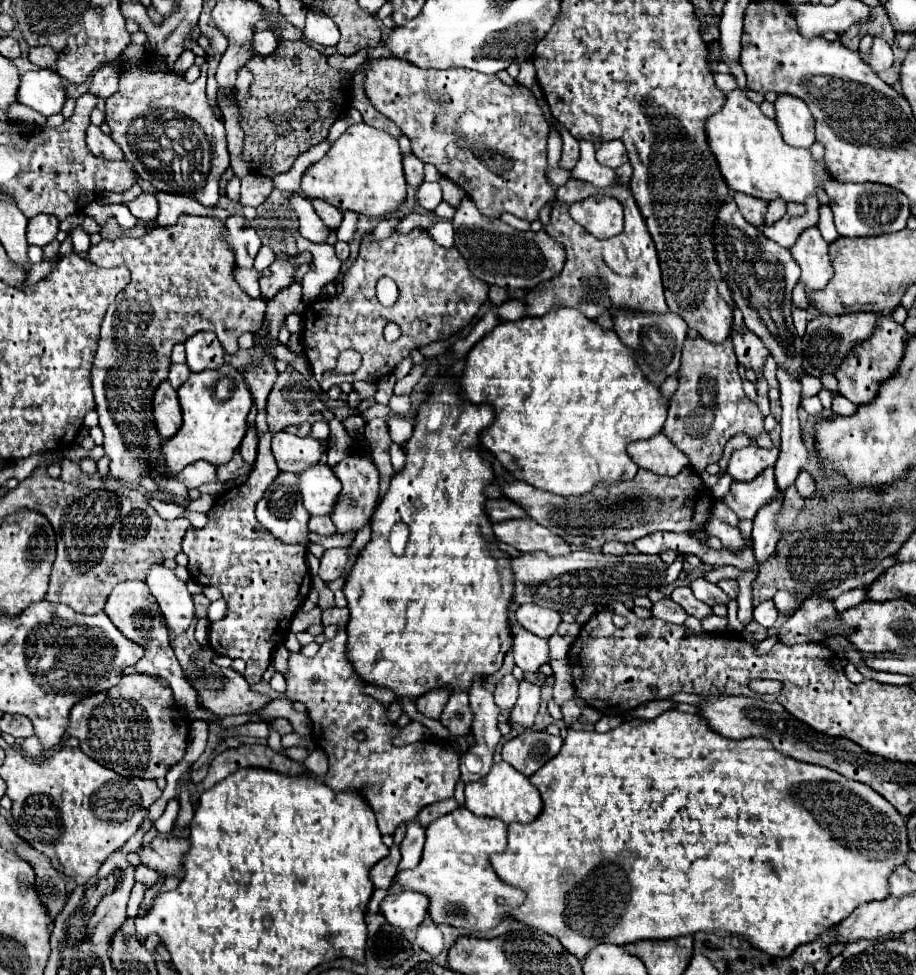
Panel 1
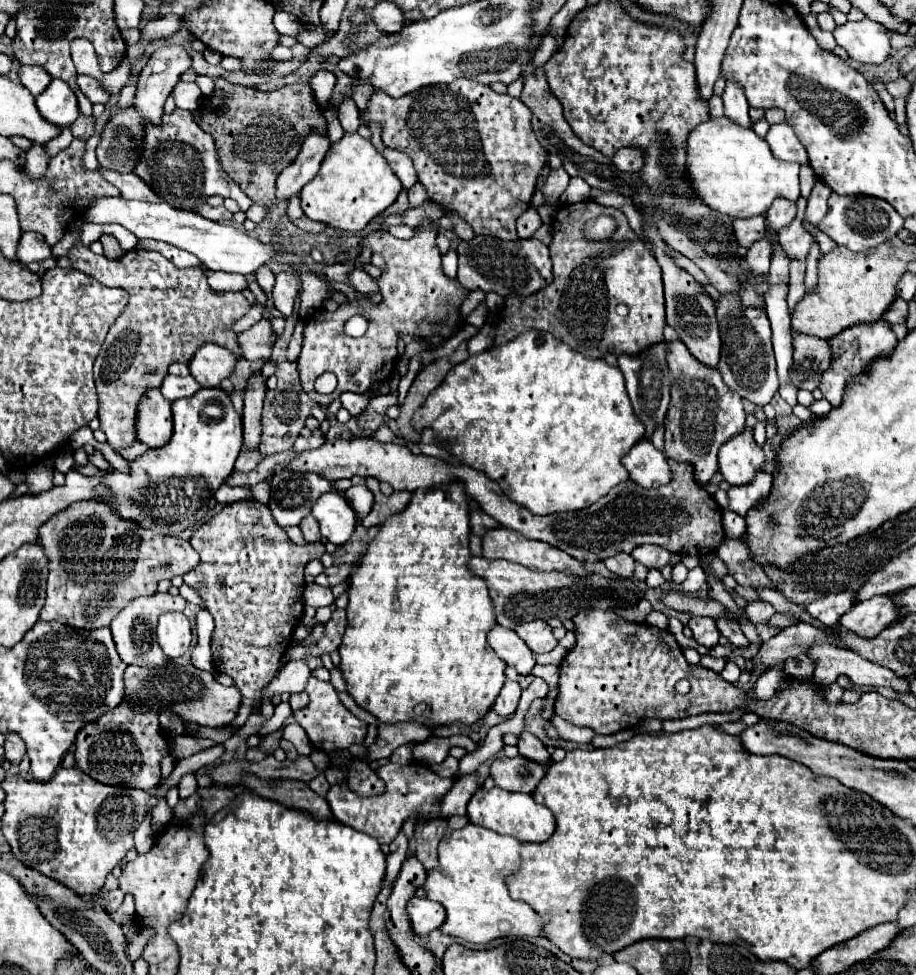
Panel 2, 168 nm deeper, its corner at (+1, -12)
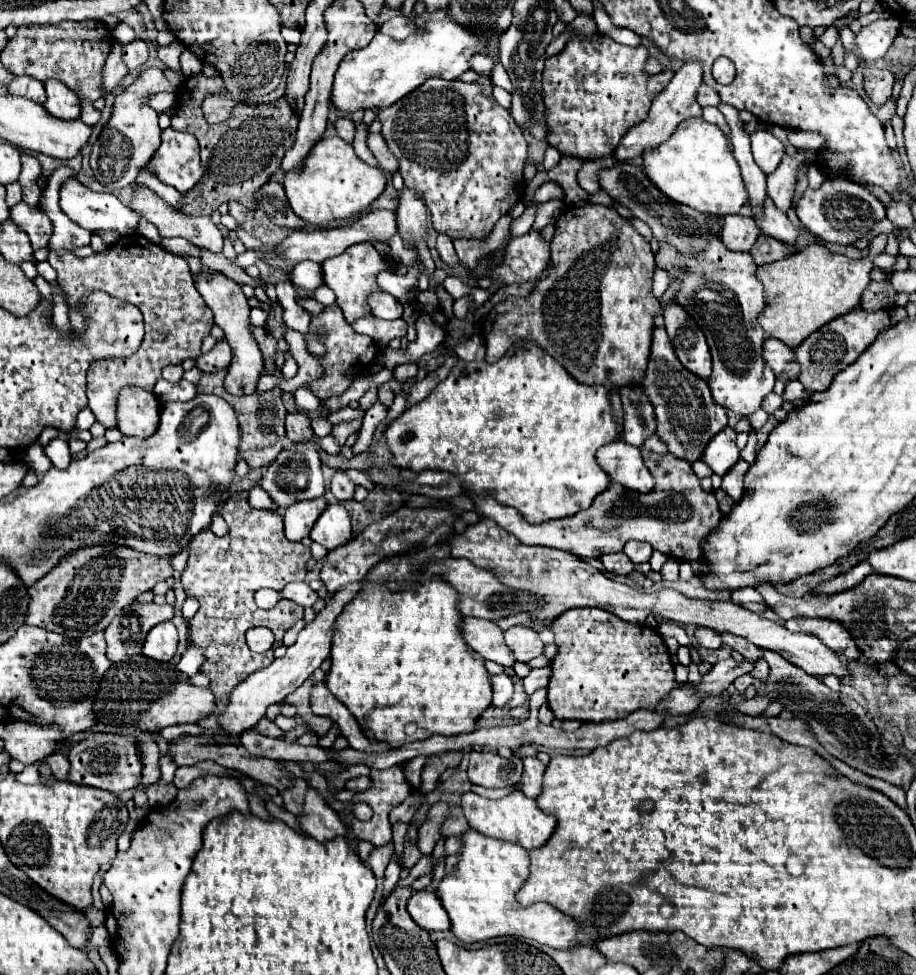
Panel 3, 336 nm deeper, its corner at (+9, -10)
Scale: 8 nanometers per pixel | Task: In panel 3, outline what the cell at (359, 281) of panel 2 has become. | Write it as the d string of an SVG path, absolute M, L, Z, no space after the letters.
M373 292L367 298L367 304L371 308L371 314L383 320L395 320L401 318L403 314L403 306L397 302L397 298L393 298L387 292Z

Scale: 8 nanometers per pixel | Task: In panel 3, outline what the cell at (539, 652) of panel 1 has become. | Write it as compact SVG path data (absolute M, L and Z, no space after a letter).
M465 618L463 620L463 636L469 648L479 652L485 660L493 660L501 666L513 666L517 660L513 652L505 646L503 630L491 622L481 618Z

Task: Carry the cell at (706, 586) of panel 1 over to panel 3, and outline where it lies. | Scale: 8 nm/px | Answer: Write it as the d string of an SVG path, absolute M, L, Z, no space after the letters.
M721 634L721 640L723 640L723 644L727 644L727 646L733 648L733 650L737 650L741 656L745 656L745 658L749 658L749 660L761 658L761 650L759 650L755 644L751 644L751 642L747 642L745 638L741 638L741 636Z

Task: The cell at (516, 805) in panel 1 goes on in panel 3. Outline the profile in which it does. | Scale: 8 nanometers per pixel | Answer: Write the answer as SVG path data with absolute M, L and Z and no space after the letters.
M465 792L461 798L461 808L463 808L463 814L465 814L471 828L475 828L481 834L491 836L491 838L515 842L527 850L543 846L555 830L555 818L543 814L539 810L537 802L533 798L527 798L521 792L511 792L499 800L489 800L489 798L483 798L479 794Z

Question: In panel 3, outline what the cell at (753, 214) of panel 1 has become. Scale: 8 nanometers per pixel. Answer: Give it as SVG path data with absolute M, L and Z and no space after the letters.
M733 214L733 216L723 218L721 240L729 250L733 252L751 250L757 236L759 236L759 228L755 226L755 220L751 216Z

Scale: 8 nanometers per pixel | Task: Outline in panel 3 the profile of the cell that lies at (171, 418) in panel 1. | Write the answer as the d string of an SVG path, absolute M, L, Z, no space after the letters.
M123 388L117 400L117 428L125 436L149 438L159 426L159 400L141 388Z

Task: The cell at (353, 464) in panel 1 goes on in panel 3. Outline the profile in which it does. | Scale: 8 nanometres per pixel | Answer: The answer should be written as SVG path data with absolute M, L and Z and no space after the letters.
M337 472L331 480L331 492L337 500L351 500L355 494L355 484L343 472Z

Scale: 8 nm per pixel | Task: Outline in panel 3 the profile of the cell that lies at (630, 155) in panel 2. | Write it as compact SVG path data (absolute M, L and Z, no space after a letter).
M693 60L693 62L683 62L683 66L675 72L673 80L669 82L669 86L657 94L657 98L653 100L653 106L649 110L649 116L645 122L633 126L633 130L629 130L625 134L625 138L621 138L617 150L615 150L615 158L619 162L627 162L633 158L643 156L647 150L655 150L661 142L665 142L677 128L677 124L681 124L687 118L693 116L701 116L701 106L697 104L697 88L703 82L703 70L701 70L701 62Z

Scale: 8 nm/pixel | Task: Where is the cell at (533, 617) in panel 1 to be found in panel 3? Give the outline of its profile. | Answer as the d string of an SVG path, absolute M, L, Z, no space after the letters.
M511 626L505 630L505 642L519 662L529 662L531 658L543 654L543 642L539 634L529 626Z

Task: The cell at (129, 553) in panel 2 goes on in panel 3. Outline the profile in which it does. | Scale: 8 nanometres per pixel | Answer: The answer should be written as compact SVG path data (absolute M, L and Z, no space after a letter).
M113 542L83 546L81 550L75 550L75 554L67 554L29 588L31 602L25 624L53 630L69 638L83 638L105 630L117 612L135 602L139 594L171 576L171 556L145 554Z

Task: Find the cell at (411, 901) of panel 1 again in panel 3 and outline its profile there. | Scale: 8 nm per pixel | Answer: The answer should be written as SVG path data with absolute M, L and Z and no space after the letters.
M417 892L409 898L407 910L411 918L421 926L423 930L449 930L449 914L445 914L445 908L441 906L439 898L433 892Z

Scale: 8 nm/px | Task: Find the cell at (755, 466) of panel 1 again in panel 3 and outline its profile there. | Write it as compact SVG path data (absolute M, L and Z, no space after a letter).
M727 426L709 442L707 450L703 452L703 462L709 464L709 468L719 476L725 476L741 458L739 456L741 450L737 448L735 438L737 438L737 432L731 426Z

